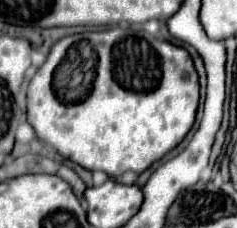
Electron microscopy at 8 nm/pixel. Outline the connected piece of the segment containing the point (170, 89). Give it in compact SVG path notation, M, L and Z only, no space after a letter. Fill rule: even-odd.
M115 27L115 29L107 29L107 31L97 31L97 33L69 35L51 47L47 61L37 69L35 77L29 81L29 87L27 87L27 123L35 129L35 133L41 141L47 141L65 159L71 159L73 163L77 163L89 171L99 169L99 171L105 171L109 177L119 177L125 171L143 173L151 163L155 163L167 151L171 151L191 129L191 125L195 121L197 103L199 103L199 77L197 77L197 71L193 67L189 53L183 47L171 45L167 41L159 41L157 37L149 35L147 31L137 31L131 27L127 27L127 31L125 31L123 27Z

